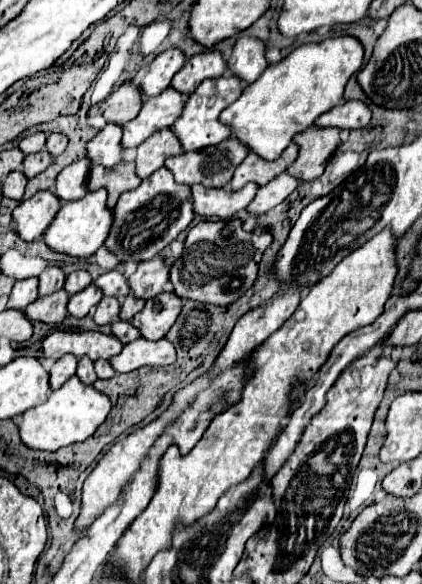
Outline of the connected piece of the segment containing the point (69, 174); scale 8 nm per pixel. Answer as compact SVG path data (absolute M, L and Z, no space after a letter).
M86 157L62 169L62 173L56 179L56 187L54 187L54 193L58 195L58 199L60 201L82 199L88 193L86 191L88 171L90 171L90 161Z

